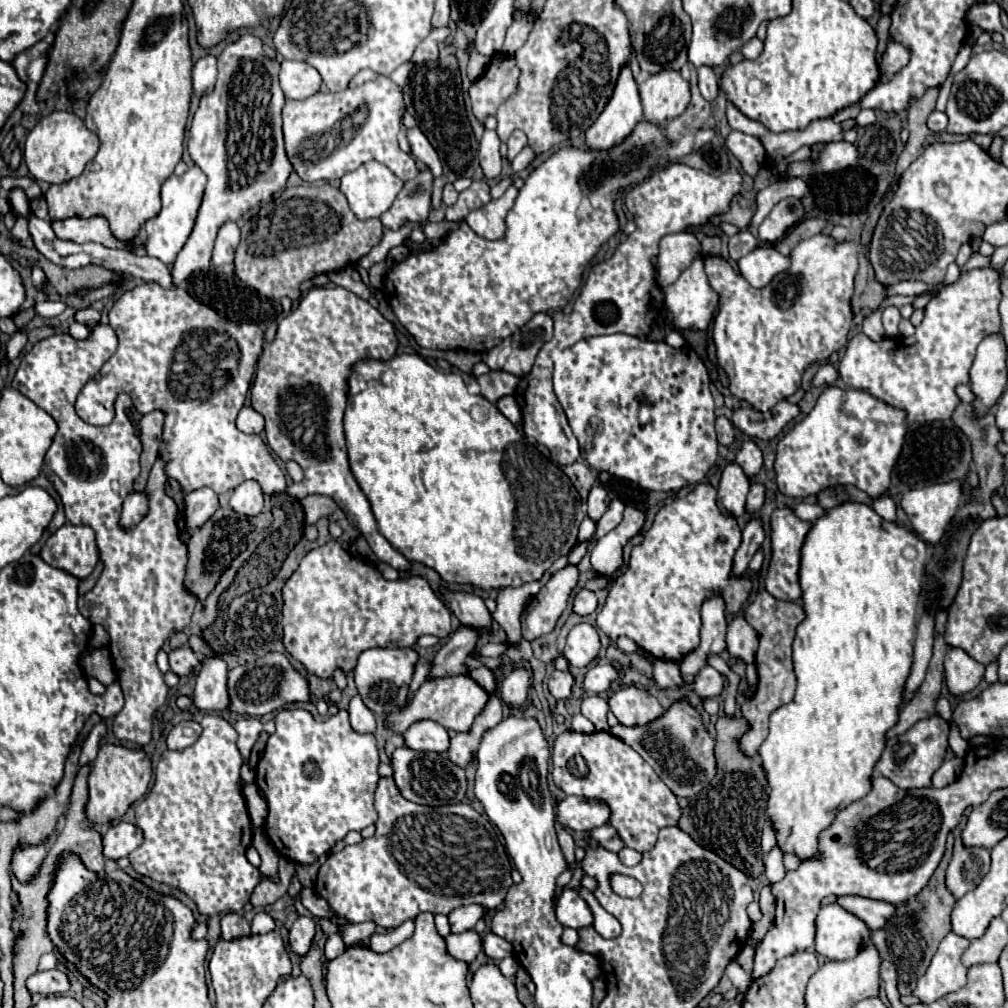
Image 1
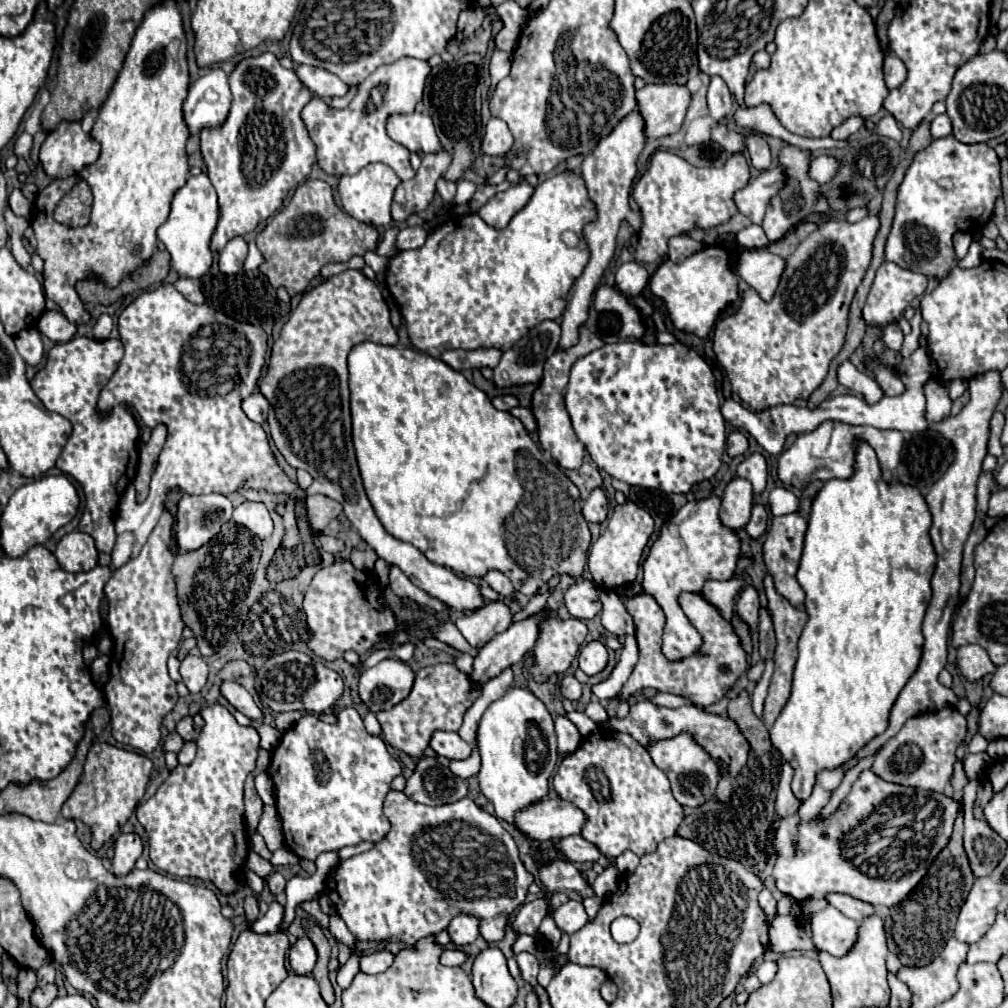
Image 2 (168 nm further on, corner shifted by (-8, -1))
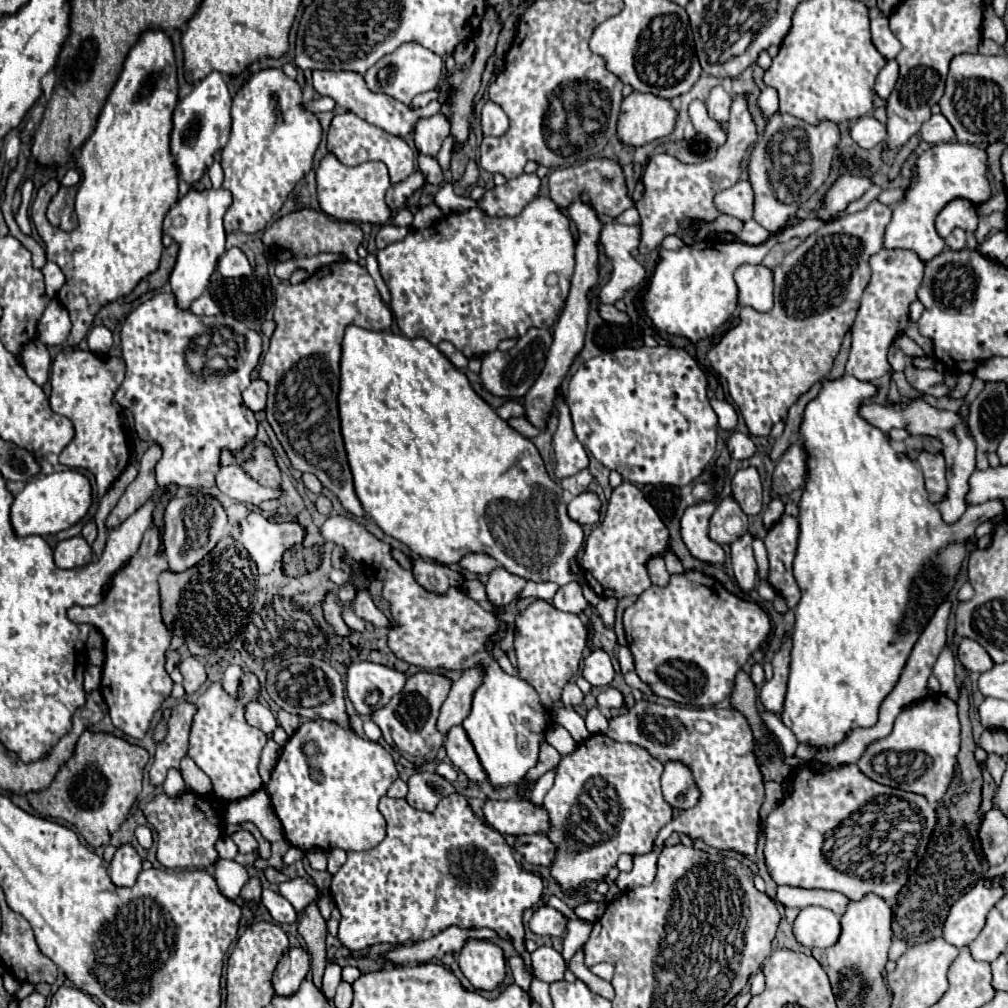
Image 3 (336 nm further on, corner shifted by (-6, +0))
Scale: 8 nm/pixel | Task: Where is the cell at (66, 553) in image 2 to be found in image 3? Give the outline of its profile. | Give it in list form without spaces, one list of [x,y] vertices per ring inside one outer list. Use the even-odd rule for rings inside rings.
[[[72,537],[60,541],[54,549],[54,561],[60,569],[74,569],[92,561],[92,549],[84,537]]]

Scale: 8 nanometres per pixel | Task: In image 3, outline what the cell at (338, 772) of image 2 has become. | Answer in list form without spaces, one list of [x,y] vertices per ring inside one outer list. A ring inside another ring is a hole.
[[[316,719],[306,721],[282,747],[280,759],[272,769],[270,781],[264,785],[274,813],[278,815],[286,839],[302,849],[344,849],[344,851],[362,851],[376,847],[386,837],[386,821],[378,811],[378,801],[386,795],[388,787],[398,779],[398,771],[392,755],[380,745],[358,737],[354,731],[346,731],[340,725]]]

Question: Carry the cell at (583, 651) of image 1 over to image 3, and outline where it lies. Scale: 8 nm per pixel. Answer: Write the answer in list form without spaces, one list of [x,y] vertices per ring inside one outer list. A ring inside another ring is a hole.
[[[594,649],[584,659],[584,671],[582,677],[592,683],[594,687],[608,687],[614,681],[614,667],[610,663],[610,657],[602,649]]]

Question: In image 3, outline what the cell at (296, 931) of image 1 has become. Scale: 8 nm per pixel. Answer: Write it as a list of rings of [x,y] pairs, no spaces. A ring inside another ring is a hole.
[[[300,947],[290,949],[288,955],[282,959],[282,963],[278,963],[274,975],[274,995],[276,997],[294,995],[308,971],[310,971],[310,955]]]

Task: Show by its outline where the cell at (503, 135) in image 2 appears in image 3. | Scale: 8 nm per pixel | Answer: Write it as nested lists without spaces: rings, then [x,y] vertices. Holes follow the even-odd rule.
[[[486,101],[486,105],[482,107],[482,133],[484,135],[494,135],[494,137],[500,137],[508,131],[508,117],[506,113],[502,111],[502,107],[494,101]]]

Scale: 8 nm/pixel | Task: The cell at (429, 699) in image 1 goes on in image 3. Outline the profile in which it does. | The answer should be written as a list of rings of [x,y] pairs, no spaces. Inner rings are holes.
[[[416,673],[406,679],[404,689],[382,709],[372,713],[372,721],[382,729],[384,739],[400,751],[402,757],[412,761],[414,765],[422,765],[426,761],[432,761],[442,745],[442,735],[436,729],[436,719],[440,705],[444,703],[448,691],[450,691],[450,681],[442,675],[434,673]]]

